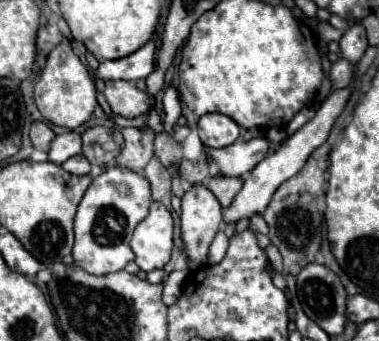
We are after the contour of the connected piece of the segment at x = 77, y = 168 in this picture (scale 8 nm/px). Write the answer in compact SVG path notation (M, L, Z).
M77 154L77 156L69 158L69 160L65 160L63 168L67 172L71 172L71 174L89 174L91 172L91 162L83 154Z

